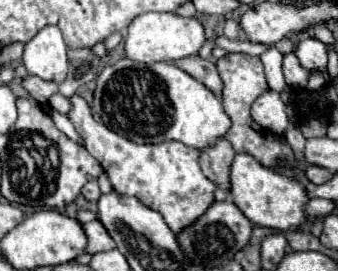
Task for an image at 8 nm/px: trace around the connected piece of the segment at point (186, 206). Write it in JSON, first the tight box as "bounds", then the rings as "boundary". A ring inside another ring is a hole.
{"bounds":[68,95,216,233],"boundary":[[[72,95],[70,101],[72,109],[68,117],[74,123],[80,137],[84,139],[84,147],[100,161],[116,193],[138,197],[142,205],[158,211],[174,233],[180,233],[182,229],[190,227],[214,203],[216,185],[202,173],[198,165],[198,149],[186,147],[178,141],[164,141],[158,145],[132,143],[130,139],[110,131],[104,123],[94,121],[90,113],[80,113],[76,117],[76,107],[88,107],[88,103],[82,97]]]}

